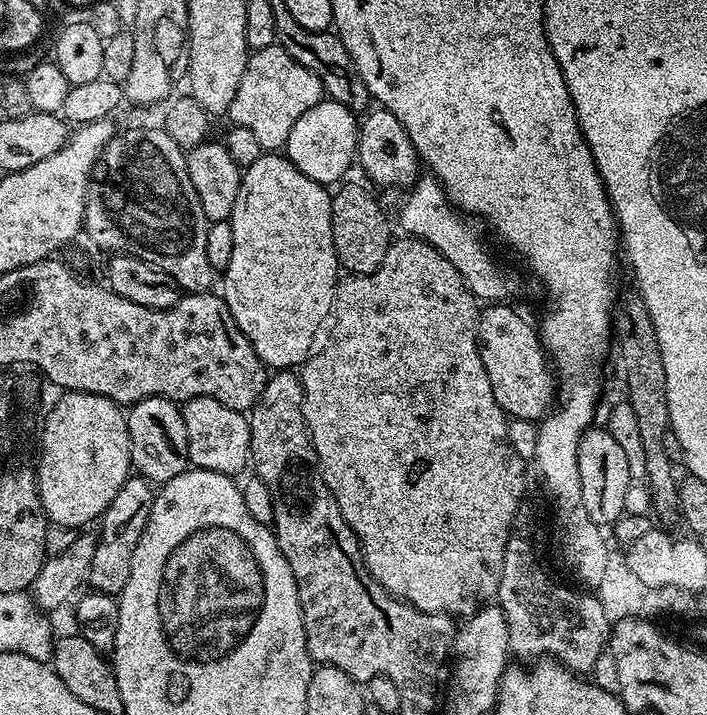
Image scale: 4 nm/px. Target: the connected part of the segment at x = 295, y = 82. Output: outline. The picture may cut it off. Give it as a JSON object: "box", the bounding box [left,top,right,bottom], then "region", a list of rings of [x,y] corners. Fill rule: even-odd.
{"box":[226,43,325,150],"region":[[[275,43],[271,44],[269,48],[255,49],[249,55],[246,74],[242,74],[241,84],[238,86],[226,116],[227,119],[232,119],[231,123],[235,127],[250,130],[250,134],[254,134],[254,138],[260,143],[261,149],[280,150],[287,145],[290,130],[294,130],[294,122],[298,122],[298,118],[302,118],[302,114],[306,114],[306,110],[310,110],[310,106],[314,106],[323,99],[325,99],[324,84],[318,78],[318,74],[314,74],[310,70],[306,70],[306,66],[294,62],[294,58],[290,58],[290,54],[286,54],[286,50],[282,50],[280,45]]]}

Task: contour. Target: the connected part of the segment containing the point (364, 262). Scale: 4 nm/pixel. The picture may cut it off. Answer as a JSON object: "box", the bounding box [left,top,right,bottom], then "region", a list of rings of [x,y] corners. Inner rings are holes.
{"box":[332,182,394,276],"region":[[[344,182],[332,192],[332,237],[336,259],[345,273],[365,276],[386,258],[386,250],[392,244],[394,233],[388,225],[388,216],[376,201],[377,193],[371,187]]]}

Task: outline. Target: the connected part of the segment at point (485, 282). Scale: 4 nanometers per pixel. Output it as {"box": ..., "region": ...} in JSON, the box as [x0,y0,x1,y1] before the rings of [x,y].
{"box":[400,174,520,302],"region":[[[424,174],[407,189],[404,201],[400,204],[401,233],[417,240],[425,240],[430,246],[437,248],[462,274],[466,286],[480,302],[508,302],[520,292],[520,276],[512,268],[507,268],[492,253],[488,240],[484,237],[485,229],[481,221],[471,214],[460,211],[456,205],[448,201],[444,187],[431,174]]]}

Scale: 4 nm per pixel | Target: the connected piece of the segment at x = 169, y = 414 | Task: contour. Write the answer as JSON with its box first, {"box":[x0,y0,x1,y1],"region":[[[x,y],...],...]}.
{"box":[126,396,189,486],"region":[[[148,396],[131,405],[126,412],[130,434],[132,467],[145,480],[163,486],[170,478],[178,478],[189,467],[186,422],[181,405],[164,396]]]}

